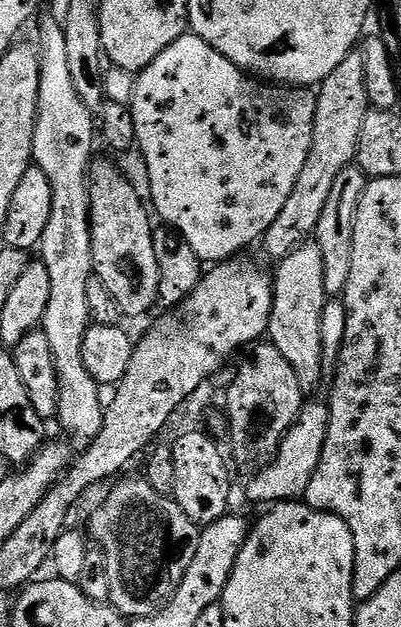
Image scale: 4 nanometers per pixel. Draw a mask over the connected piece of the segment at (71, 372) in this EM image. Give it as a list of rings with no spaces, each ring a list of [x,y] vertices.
[[[53,17],[40,18],[41,21],[41,41],[39,40],[39,52],[41,55],[41,71],[39,77],[39,107],[37,108],[37,122],[35,123],[35,139],[33,140],[33,165],[43,171],[43,175],[47,175],[47,179],[51,179],[51,220],[47,223],[47,228],[43,231],[43,239],[39,246],[39,259],[47,267],[47,275],[51,275],[51,299],[47,299],[47,311],[43,315],[40,328],[45,330],[47,339],[51,342],[52,354],[55,355],[56,371],[60,375],[60,399],[57,408],[56,420],[61,421],[61,425],[65,428],[64,436],[66,438],[73,437],[73,441],[80,447],[88,447],[95,439],[95,435],[99,435],[99,427],[103,427],[103,415],[105,414],[105,405],[103,397],[101,401],[102,386],[98,385],[97,380],[91,375],[91,371],[87,371],[87,363],[83,363],[83,339],[87,335],[91,324],[89,316],[89,308],[87,307],[87,283],[90,277],[94,276],[93,272],[93,256],[91,255],[91,193],[89,191],[89,167],[95,160],[93,154],[93,137],[95,141],[95,113],[87,107],[87,103],[83,103],[83,99],[79,99],[79,91],[75,91],[75,82],[71,79],[71,71],[69,69],[69,61],[67,60],[67,39],[65,38],[65,26],[60,20],[57,21]]]

